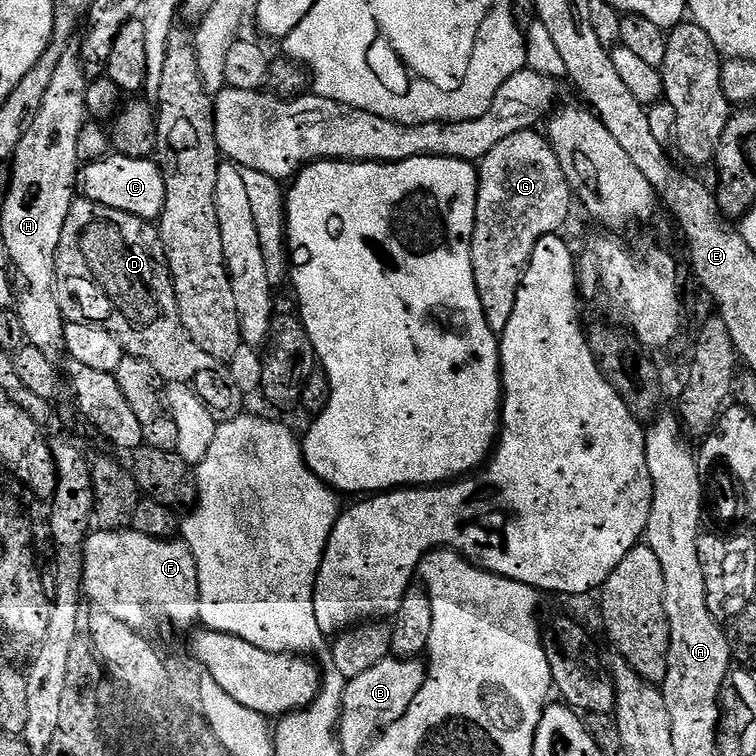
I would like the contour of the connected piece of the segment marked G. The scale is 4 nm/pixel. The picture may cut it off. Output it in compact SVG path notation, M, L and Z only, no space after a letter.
M529 130L510 134L510 138L502 138L498 146L494 146L494 150L490 150L490 154L486 154L478 164L480 181L472 235L472 265L478 298L482 298L482 314L486 314L490 330L497 334L506 330L506 325L514 314L514 298L518 298L518 286L530 262L530 254L534 254L534 246L538 246L542 238L561 231L560 227L567 222L572 204L574 205L572 188L566 182L562 162L558 162L558 154L554 154L547 135L540 133L539 136L538 133L539 131Z

